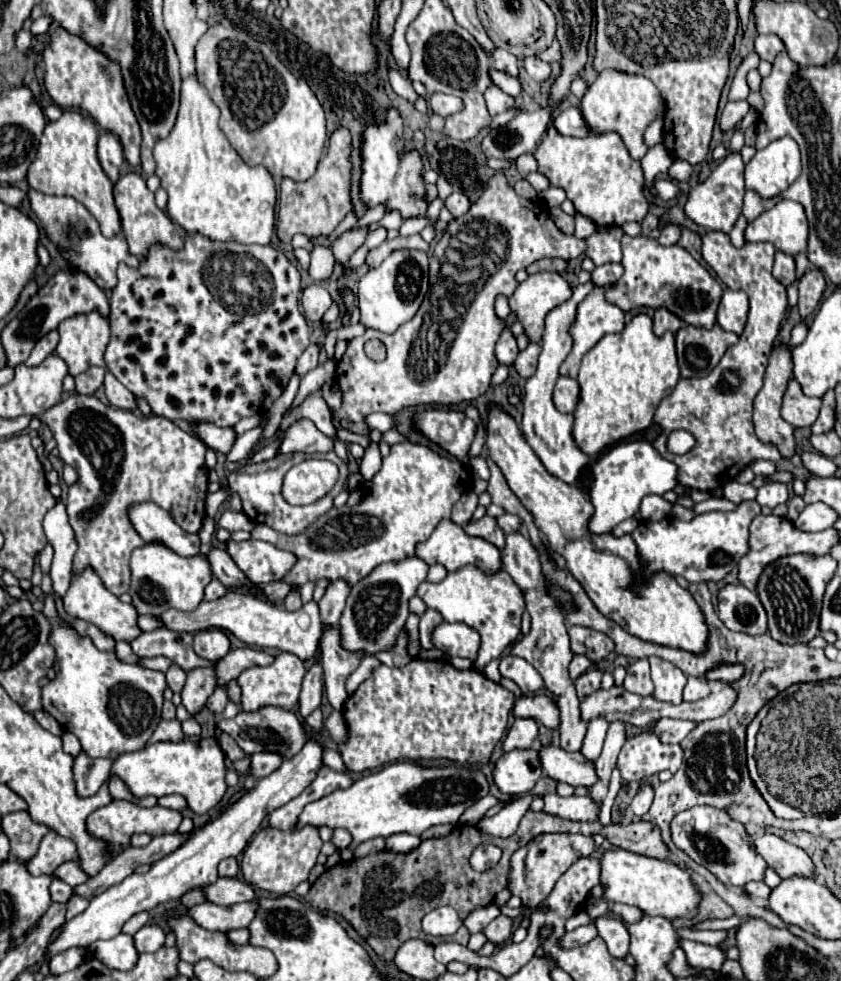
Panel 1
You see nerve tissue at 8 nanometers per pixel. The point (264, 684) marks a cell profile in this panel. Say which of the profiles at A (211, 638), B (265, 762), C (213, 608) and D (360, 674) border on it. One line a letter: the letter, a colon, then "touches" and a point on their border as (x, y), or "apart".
A: apart
B: apart
C: touches (291, 653)
D: apart

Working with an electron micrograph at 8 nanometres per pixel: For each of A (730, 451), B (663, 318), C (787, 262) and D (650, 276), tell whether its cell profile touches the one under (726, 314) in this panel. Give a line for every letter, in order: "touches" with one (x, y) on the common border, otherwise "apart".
A: touches (748, 303)
B: apart
C: apart
D: touches (718, 305)

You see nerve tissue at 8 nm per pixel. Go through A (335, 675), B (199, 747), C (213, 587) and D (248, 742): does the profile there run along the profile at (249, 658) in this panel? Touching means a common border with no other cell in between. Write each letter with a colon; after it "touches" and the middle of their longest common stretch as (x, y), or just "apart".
A: apart
B: apart
C: apart
D: apart

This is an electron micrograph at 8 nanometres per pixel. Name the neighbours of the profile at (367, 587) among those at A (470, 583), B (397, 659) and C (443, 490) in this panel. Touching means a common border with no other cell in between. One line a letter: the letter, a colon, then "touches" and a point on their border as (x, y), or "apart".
A: touches (418, 586)
B: touches (392, 646)
C: touches (382, 564)

